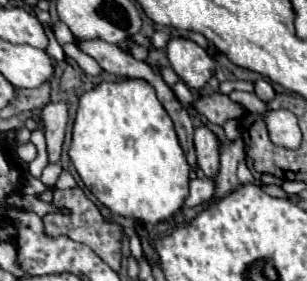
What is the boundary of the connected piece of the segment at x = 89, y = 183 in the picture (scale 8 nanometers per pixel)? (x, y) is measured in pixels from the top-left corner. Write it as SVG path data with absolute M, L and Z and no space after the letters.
M144 80L102 82L80 96L80 108L72 130L70 160L84 186L112 212L148 224L160 224L182 210L188 194L190 166L178 144L174 124L156 98L154 88Z

